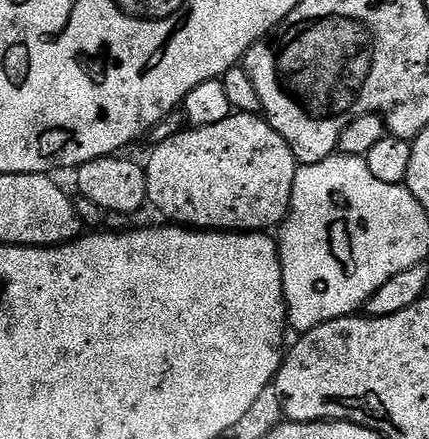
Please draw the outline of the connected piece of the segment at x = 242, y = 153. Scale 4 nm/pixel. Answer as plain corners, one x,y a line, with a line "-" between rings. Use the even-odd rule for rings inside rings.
231,112
228,119
212,123
212,127
186,127
157,143
150,153
150,162
144,165
146,196
167,222
199,231
270,231
281,226
290,213
292,183
299,164
288,143
266,122
265,116

